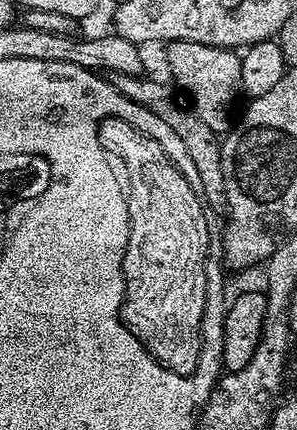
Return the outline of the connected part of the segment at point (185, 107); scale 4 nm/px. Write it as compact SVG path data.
M119 72L119 85L116 86L116 89L133 102L145 106L145 110L153 110L153 114L157 114L157 118L165 118L165 123L185 141L185 147L189 149L189 154L193 158L193 163L201 178L202 195L208 201L210 201L209 199L222 201L221 150L223 146L220 137L213 130L209 130L209 126L205 126L205 122L201 122L201 118L197 118L194 108L186 99L179 100L180 93L170 83L167 85L162 84L159 80L147 79L143 76L126 76Z

